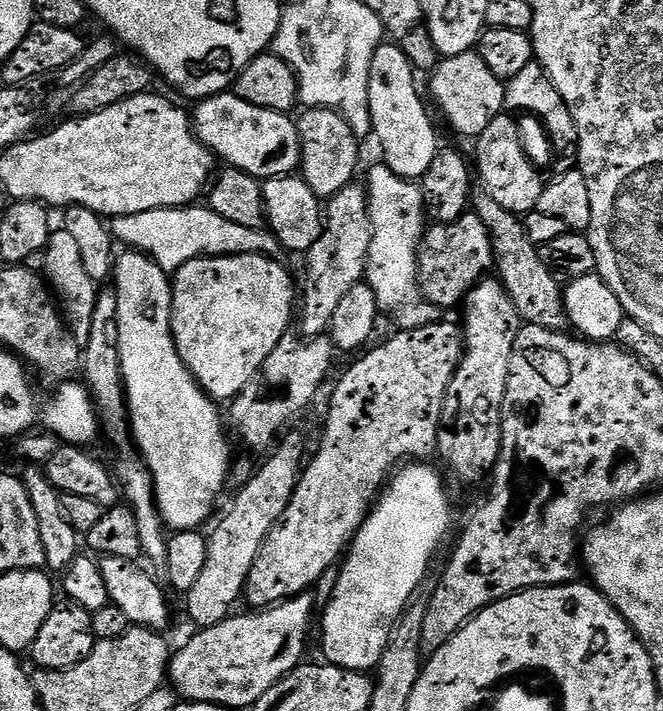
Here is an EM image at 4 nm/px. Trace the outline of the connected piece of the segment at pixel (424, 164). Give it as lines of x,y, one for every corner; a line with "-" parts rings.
385,42
374,54
374,62
370,64
370,118
372,119
371,135
380,139
380,148
384,151
382,162
394,174
403,180
419,181
430,170
430,162
434,162
438,151
436,144
436,128
424,109
424,100
416,89
417,73
414,71
410,58
395,42

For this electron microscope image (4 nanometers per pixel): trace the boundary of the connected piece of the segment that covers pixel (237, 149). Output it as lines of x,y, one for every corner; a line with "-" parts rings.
232,90
209,96
199,101
195,108
196,137
212,151
213,157
220,159
221,156
227,167
242,170
261,182
273,180
276,176
293,175
299,169
300,135
291,115
254,106
238,98

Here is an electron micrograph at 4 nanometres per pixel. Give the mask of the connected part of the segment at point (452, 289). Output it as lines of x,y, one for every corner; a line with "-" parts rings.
465,214
449,224
433,223
425,231
418,245
416,271
418,288
432,304
440,308
452,308
461,303
468,291
493,271
490,234
482,226
482,218

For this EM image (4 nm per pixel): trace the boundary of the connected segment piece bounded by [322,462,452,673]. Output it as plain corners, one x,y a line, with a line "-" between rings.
408,462
398,474
389,479
381,491
378,502
373,503
364,517
364,525
356,532
346,555
340,564
338,586
332,591
332,601
323,609
324,616
324,656
323,659
339,668
349,668
355,672
367,673
379,664
386,650
392,630
400,620
404,609
413,603
420,583
428,576
428,567
436,556
436,551
448,536
452,524
452,508
448,505
448,492
444,480
428,465
428,462

